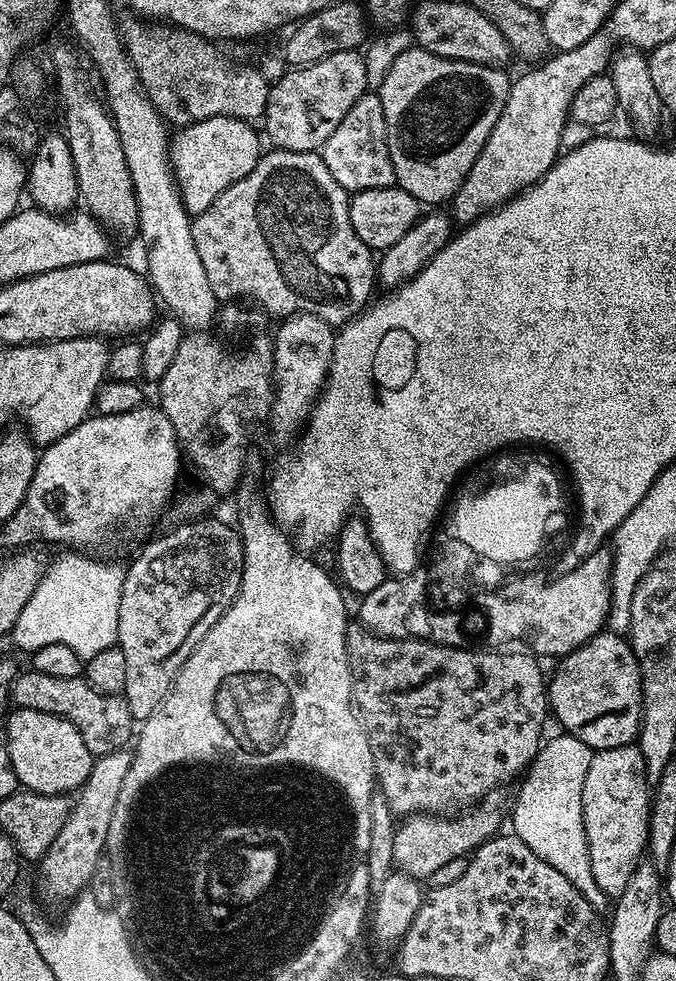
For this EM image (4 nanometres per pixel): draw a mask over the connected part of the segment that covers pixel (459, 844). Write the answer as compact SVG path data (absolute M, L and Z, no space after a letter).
M499 791L492 792L475 806L459 814L413 814L407 817L394 834L395 867L407 876L424 882L445 862L475 853L480 845L485 844L501 831L500 823L503 820L505 823L506 804L504 808L504 800L500 795Z

